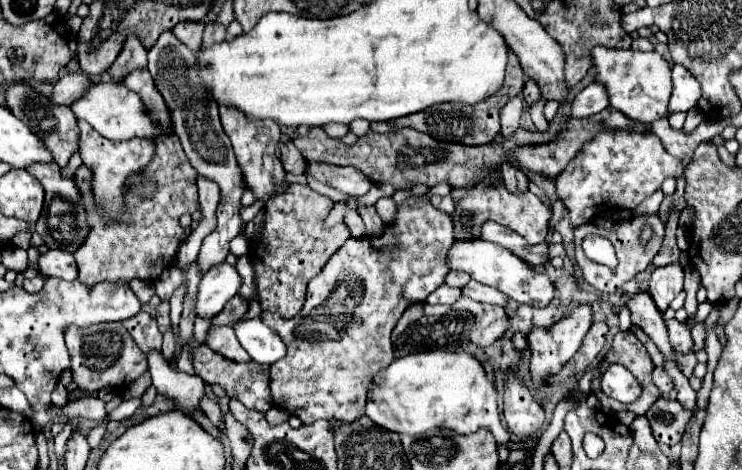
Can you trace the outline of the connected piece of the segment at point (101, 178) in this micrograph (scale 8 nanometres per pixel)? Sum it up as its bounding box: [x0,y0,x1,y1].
[78,121,154,217]

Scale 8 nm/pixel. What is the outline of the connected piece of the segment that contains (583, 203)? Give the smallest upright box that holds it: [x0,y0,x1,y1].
[556,133,684,227]

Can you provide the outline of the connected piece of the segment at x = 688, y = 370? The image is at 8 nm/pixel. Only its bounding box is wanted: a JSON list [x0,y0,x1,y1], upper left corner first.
[676,353,698,377]

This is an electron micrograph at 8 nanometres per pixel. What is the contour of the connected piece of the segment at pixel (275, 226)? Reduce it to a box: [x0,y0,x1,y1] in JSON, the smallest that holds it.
[248,185,350,319]

